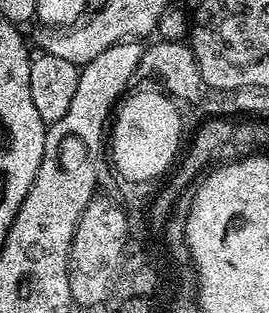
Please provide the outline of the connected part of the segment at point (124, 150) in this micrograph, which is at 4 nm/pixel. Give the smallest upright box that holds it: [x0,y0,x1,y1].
[108,88,181,182]

